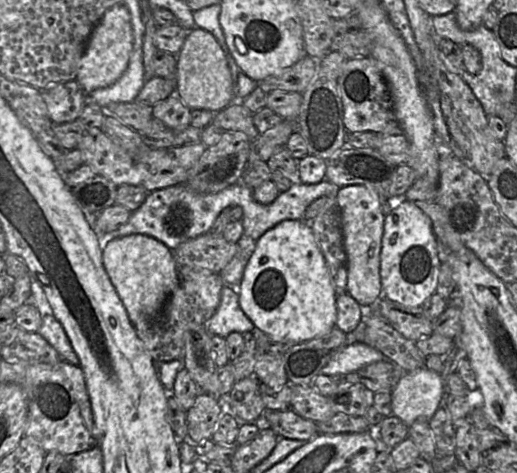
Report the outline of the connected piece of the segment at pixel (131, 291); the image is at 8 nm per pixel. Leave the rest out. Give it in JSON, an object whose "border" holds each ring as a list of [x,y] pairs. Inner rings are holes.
{"border":[[[131,234],[109,241],[102,250],[102,261],[136,331],[160,324],[168,298],[180,285],[173,250],[151,236]]]}

